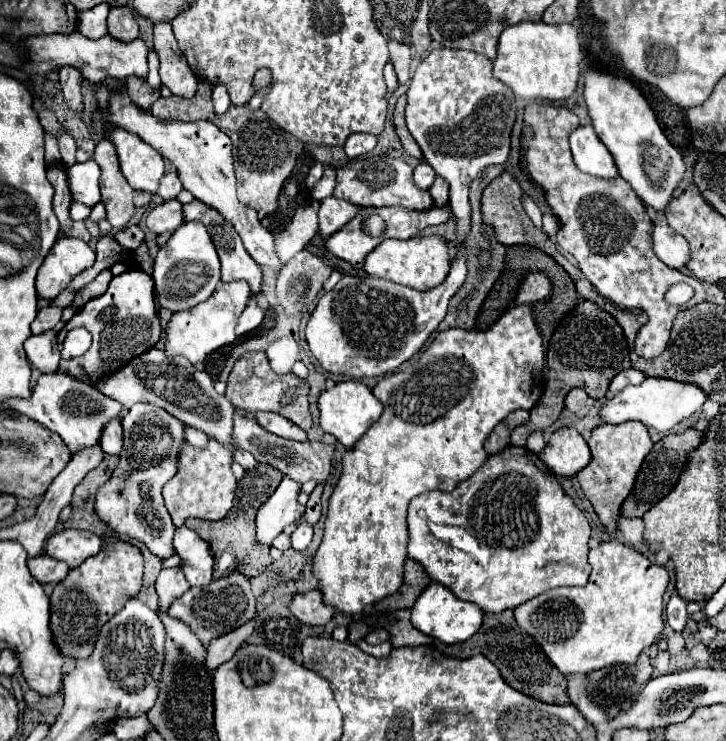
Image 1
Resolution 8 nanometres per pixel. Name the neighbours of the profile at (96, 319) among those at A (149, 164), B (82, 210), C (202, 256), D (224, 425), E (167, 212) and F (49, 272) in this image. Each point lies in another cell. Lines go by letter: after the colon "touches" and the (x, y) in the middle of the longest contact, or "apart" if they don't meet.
A: apart
B: apart
C: touches (154, 289)
D: touches (125, 365)
E: apart
F: apart

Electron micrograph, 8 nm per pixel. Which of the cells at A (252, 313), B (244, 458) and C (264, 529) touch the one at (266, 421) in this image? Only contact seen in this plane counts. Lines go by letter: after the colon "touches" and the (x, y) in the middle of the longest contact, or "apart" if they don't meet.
A: apart
B: apart
C: apart

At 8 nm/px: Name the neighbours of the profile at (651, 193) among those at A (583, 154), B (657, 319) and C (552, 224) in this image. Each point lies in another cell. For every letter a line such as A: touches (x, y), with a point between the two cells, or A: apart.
A: touches (606, 148)
B: touches (633, 190)
C: apart

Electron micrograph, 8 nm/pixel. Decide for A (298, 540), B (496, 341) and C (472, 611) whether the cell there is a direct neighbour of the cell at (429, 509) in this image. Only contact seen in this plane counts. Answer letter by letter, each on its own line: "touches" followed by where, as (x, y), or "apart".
A: apart
B: touches (430, 491)
C: touches (457, 596)

